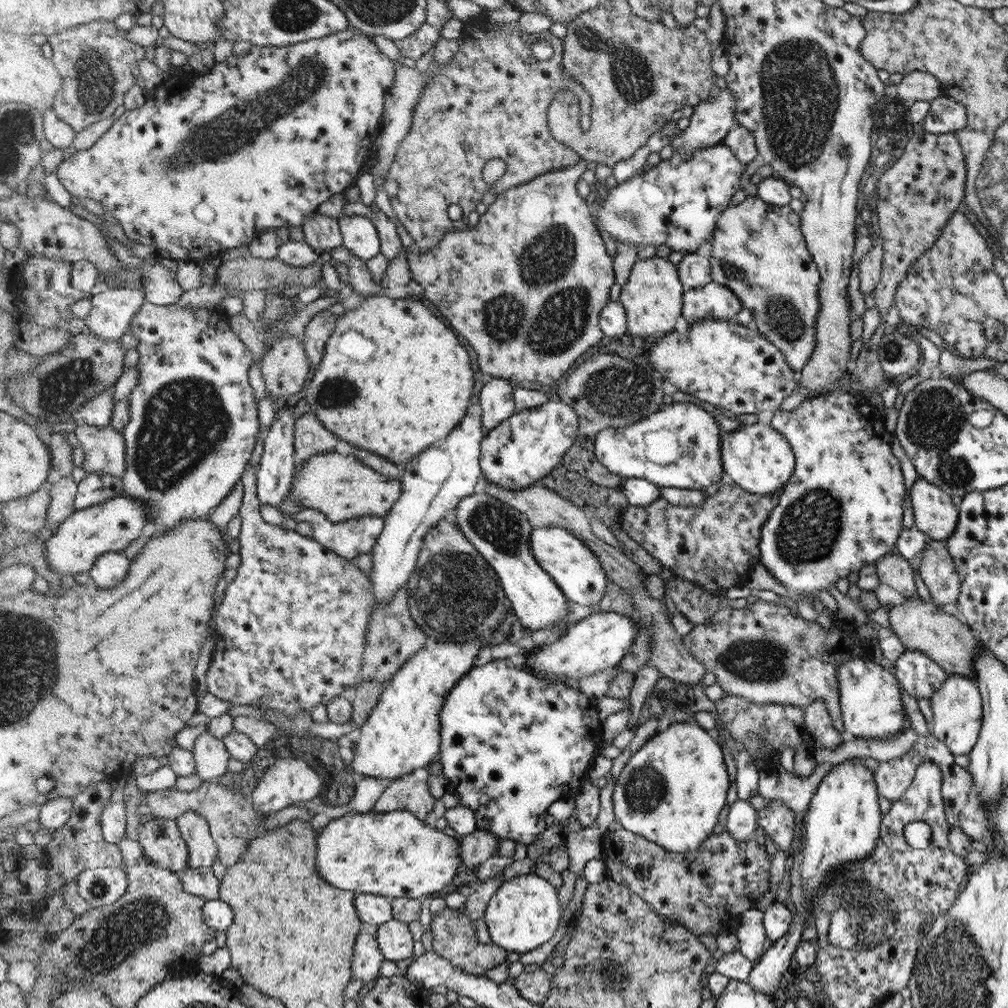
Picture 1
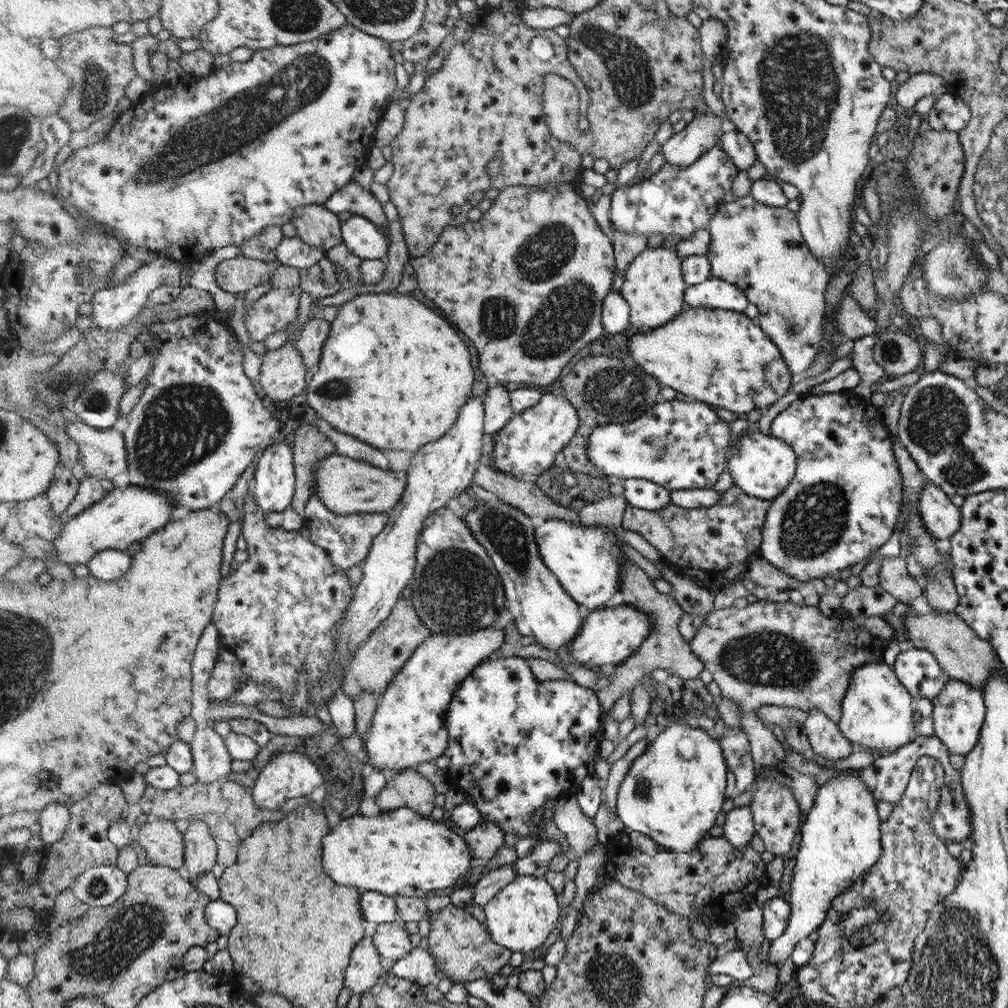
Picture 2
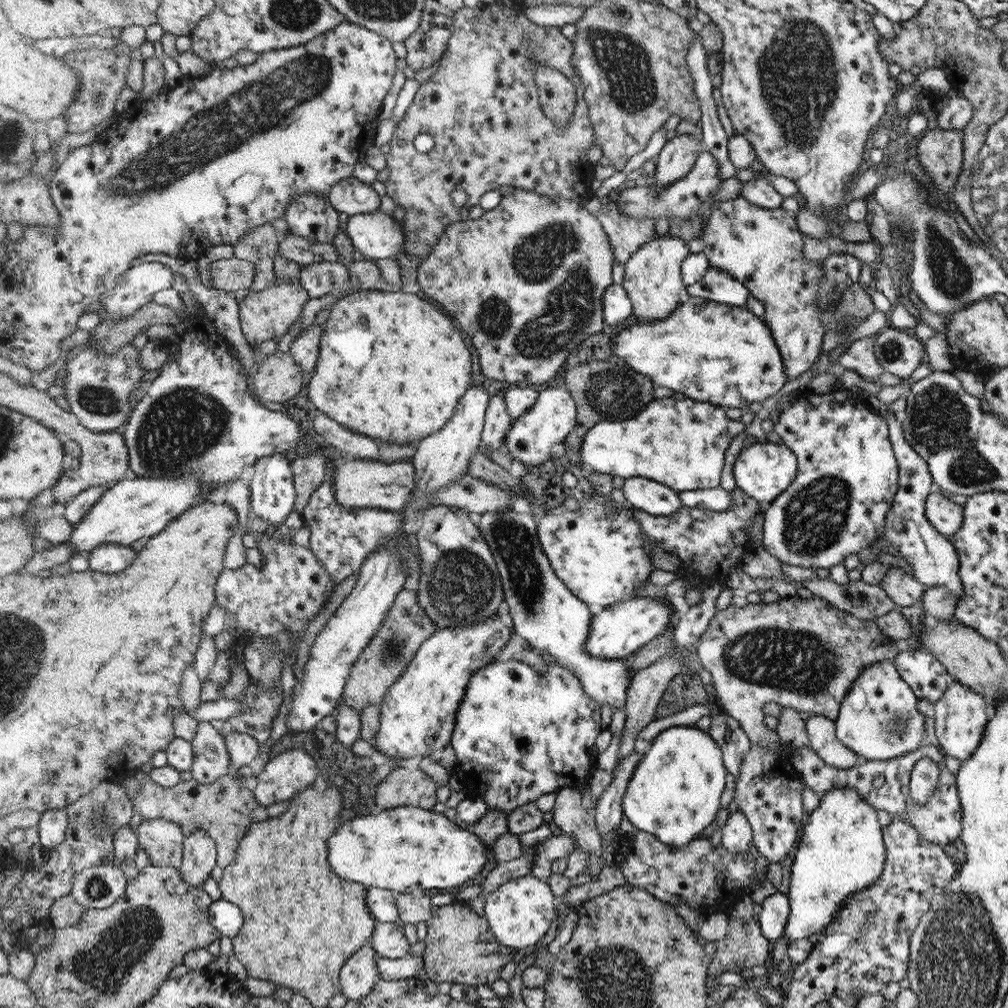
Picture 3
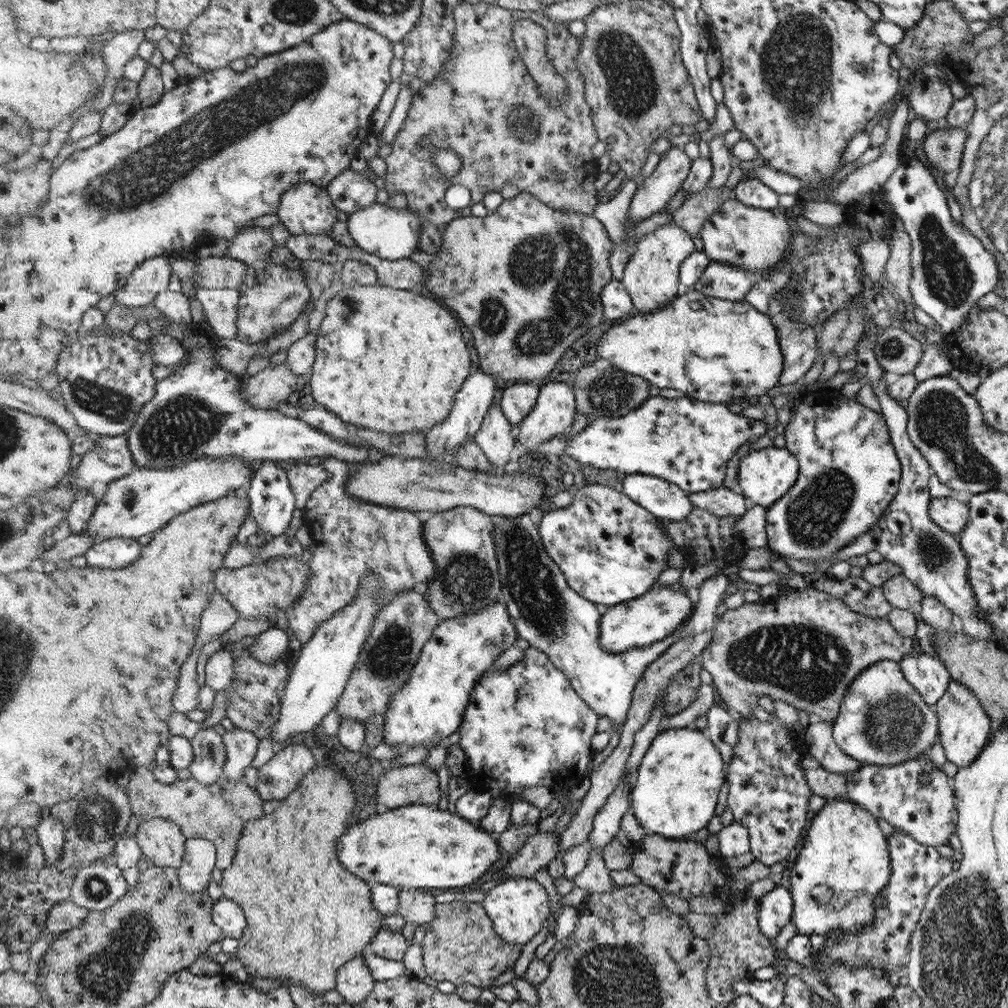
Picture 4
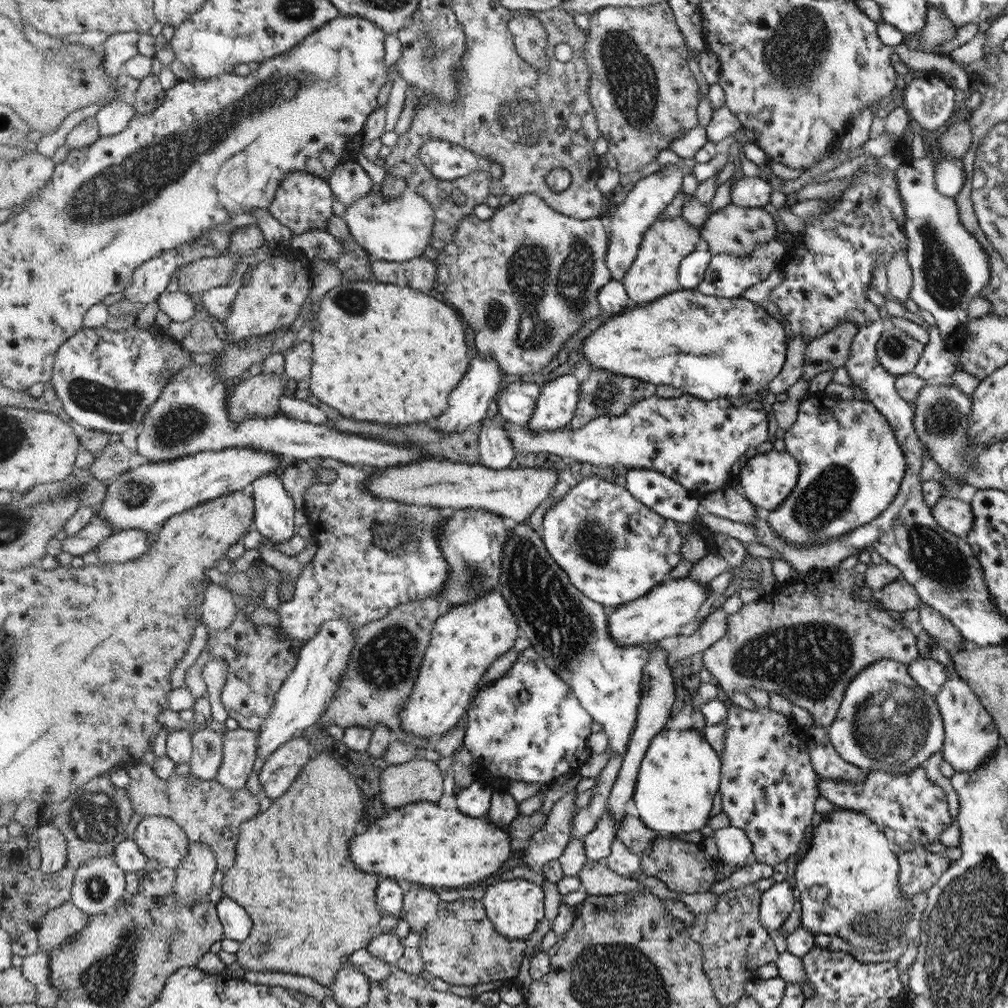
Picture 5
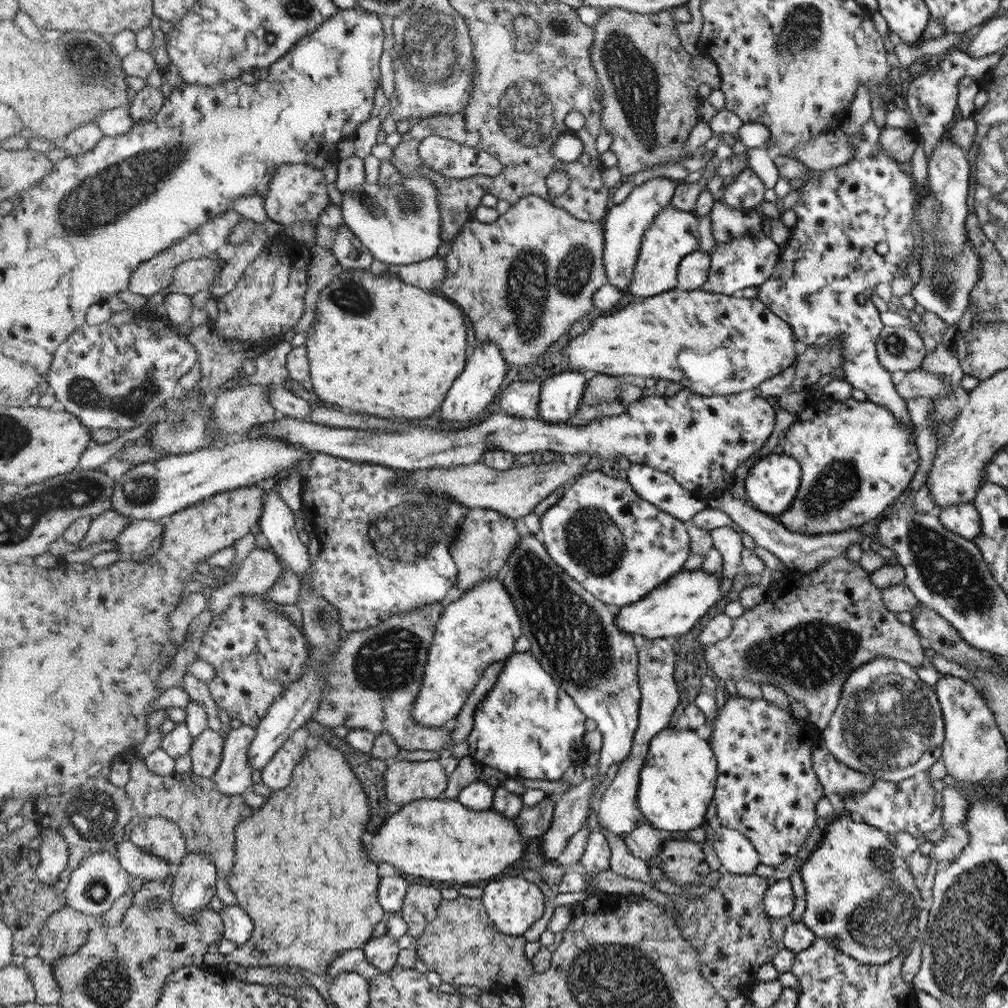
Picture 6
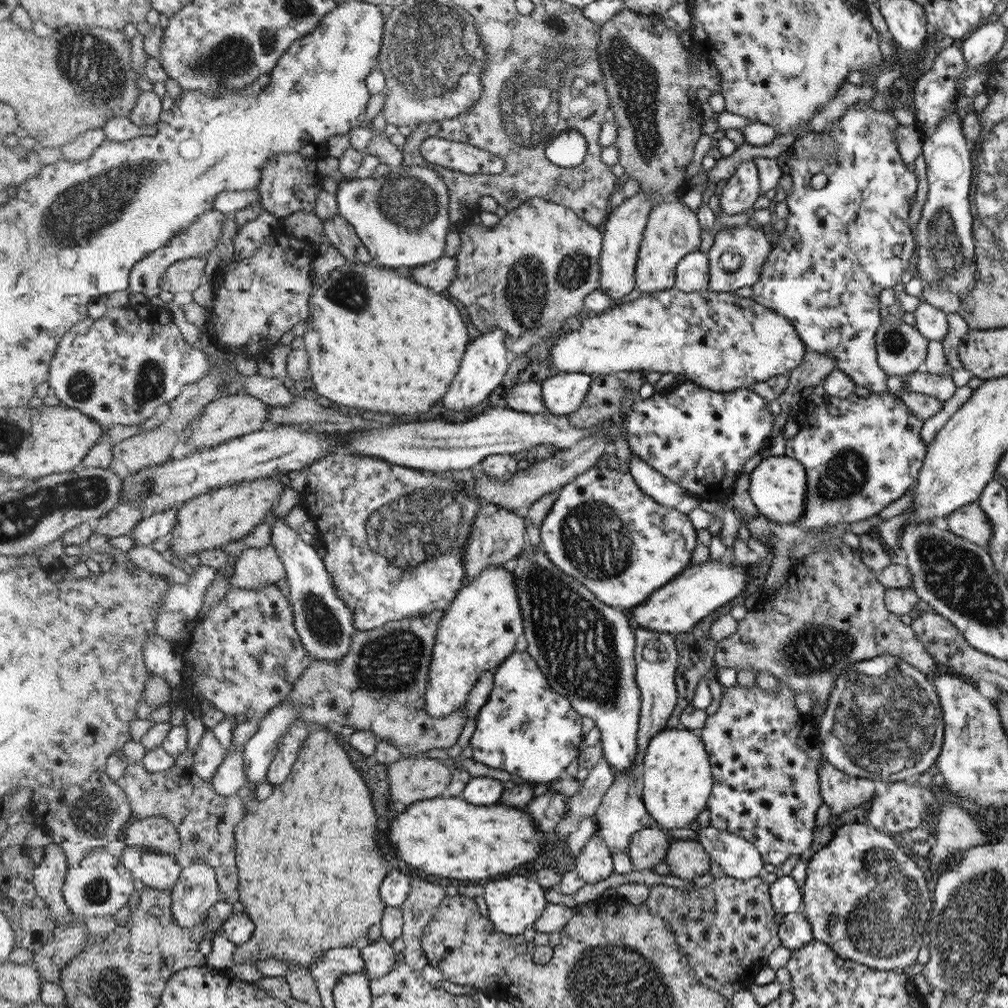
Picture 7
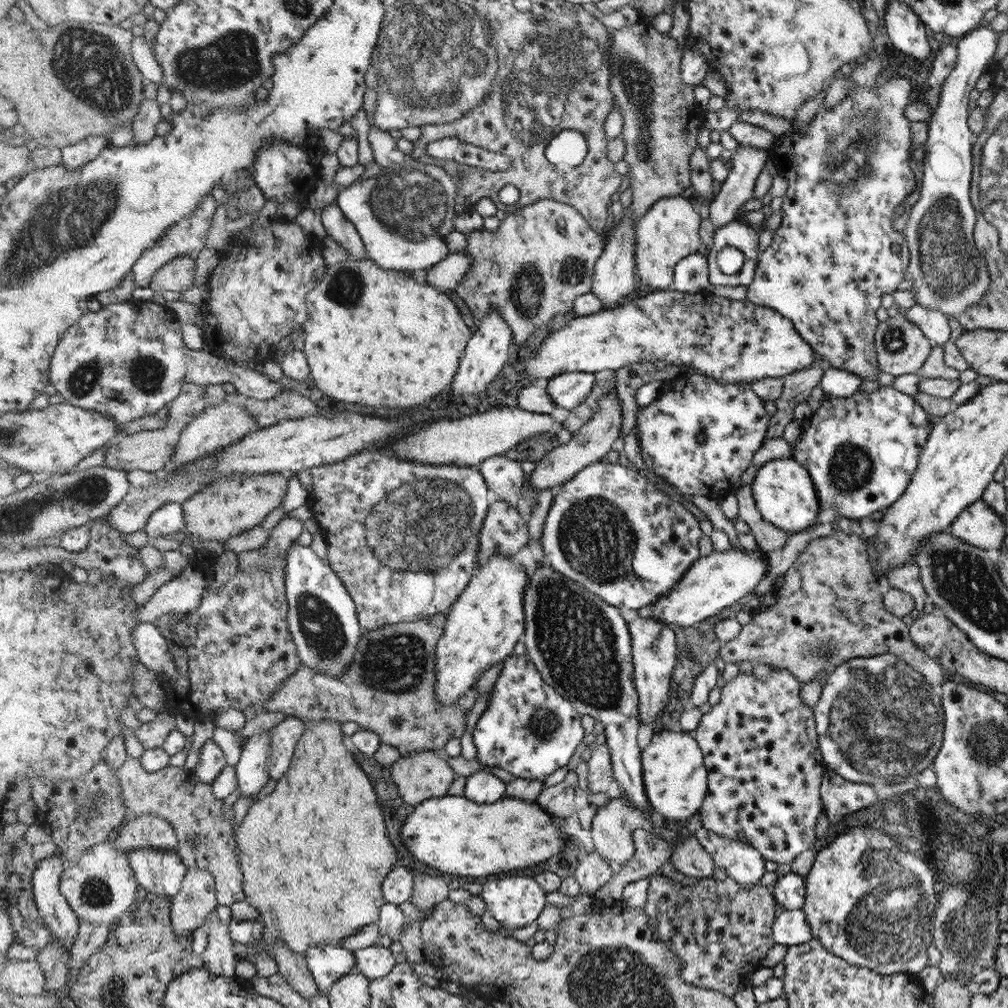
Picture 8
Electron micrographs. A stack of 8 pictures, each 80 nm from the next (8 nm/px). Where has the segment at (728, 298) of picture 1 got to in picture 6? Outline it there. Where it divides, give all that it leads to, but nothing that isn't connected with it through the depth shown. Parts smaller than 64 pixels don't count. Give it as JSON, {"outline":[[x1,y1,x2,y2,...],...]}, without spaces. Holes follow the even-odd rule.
{"outline":[[749,232,730,242,718,244,711,252,708,278,699,289,704,292,730,296,738,295,738,292,744,288,759,286,774,274,776,263,779,260,780,247,770,238,766,238,764,232]]}

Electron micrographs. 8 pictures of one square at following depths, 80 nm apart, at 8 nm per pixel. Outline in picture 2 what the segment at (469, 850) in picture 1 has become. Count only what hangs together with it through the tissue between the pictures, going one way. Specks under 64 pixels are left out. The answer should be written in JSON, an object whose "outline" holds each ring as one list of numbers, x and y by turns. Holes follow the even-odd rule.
{"outline":[[481,821,464,834,467,838,467,843,475,854,475,860,493,858,496,855,496,850,505,844,506,833,496,826,492,821]]}

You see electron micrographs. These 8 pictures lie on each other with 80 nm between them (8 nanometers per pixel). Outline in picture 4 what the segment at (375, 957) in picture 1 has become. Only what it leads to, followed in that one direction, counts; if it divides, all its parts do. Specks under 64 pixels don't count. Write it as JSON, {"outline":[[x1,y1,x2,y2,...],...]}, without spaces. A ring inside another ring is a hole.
{"outline":[[359,953,347,964,339,968,335,989,342,995,346,1004,357,1005,374,990,375,977,368,968,367,961]]}

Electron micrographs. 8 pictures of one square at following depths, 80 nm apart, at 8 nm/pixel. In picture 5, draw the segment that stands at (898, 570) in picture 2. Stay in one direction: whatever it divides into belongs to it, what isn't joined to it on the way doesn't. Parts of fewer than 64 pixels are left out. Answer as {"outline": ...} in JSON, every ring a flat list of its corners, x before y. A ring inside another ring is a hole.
{"outline":[[902,576,878,591,883,606,896,612,918,608,922,603,916,589]]}

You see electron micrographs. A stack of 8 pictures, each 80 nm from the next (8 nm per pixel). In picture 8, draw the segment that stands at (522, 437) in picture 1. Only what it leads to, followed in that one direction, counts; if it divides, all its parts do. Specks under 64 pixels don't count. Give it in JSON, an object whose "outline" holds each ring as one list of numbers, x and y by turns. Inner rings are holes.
{"outline":[[566,372,544,384,555,404,570,411,591,395,595,388,595,376,590,372]]}

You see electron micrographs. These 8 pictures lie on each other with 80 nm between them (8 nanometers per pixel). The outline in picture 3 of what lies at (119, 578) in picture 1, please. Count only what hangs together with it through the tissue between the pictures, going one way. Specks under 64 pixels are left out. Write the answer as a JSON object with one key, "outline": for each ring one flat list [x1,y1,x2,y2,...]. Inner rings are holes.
{"outline":[[109,542,88,554,90,568,106,574,118,574,130,568,139,558,139,552,130,546]]}

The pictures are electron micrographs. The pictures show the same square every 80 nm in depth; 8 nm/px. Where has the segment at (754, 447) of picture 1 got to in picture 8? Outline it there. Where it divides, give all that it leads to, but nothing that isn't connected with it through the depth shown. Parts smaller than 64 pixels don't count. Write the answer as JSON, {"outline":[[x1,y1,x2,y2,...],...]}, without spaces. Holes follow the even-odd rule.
{"outline":[[793,458,770,460,756,471,751,483,756,508,763,518,786,533,800,532,818,522,820,500,810,471]]}

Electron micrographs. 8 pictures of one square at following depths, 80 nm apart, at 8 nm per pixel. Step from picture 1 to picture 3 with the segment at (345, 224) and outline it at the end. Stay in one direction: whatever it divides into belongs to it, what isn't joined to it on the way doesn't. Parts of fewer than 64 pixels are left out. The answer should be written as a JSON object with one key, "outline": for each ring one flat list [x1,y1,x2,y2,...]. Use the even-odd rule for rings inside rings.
{"outline":[[380,209,377,212,364,212,349,216,345,233,351,240,353,247,364,256,370,258,396,258,404,252,405,234,403,223,398,223,392,216,386,215]]}

